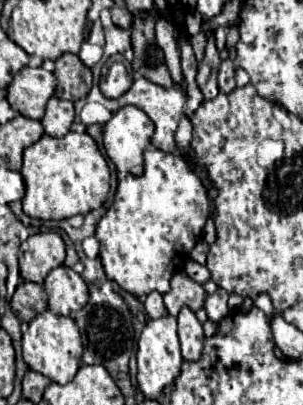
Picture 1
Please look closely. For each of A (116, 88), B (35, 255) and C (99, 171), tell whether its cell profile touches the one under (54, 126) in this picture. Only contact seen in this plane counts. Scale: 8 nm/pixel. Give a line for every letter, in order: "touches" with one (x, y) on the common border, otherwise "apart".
A: apart
B: apart
C: touches (56, 136)

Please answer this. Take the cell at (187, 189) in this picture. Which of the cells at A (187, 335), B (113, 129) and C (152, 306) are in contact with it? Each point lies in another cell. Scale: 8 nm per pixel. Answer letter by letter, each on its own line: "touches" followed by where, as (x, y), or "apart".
A: apart
B: touches (143, 166)
C: touches (153, 291)

